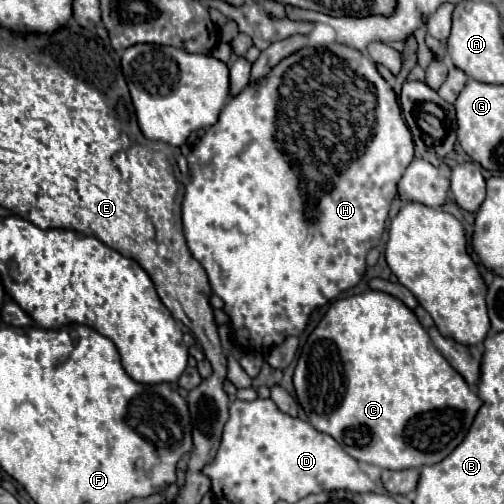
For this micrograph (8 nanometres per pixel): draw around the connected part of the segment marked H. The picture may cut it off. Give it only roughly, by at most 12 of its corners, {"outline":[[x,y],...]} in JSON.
{"outline":[[308,45],[188,155],[242,351],[364,277],[414,159],[394,89]]}

